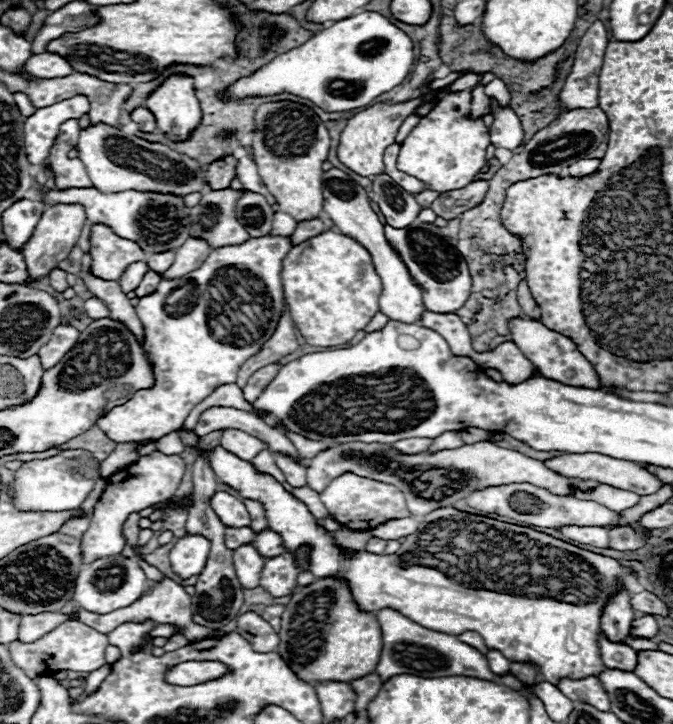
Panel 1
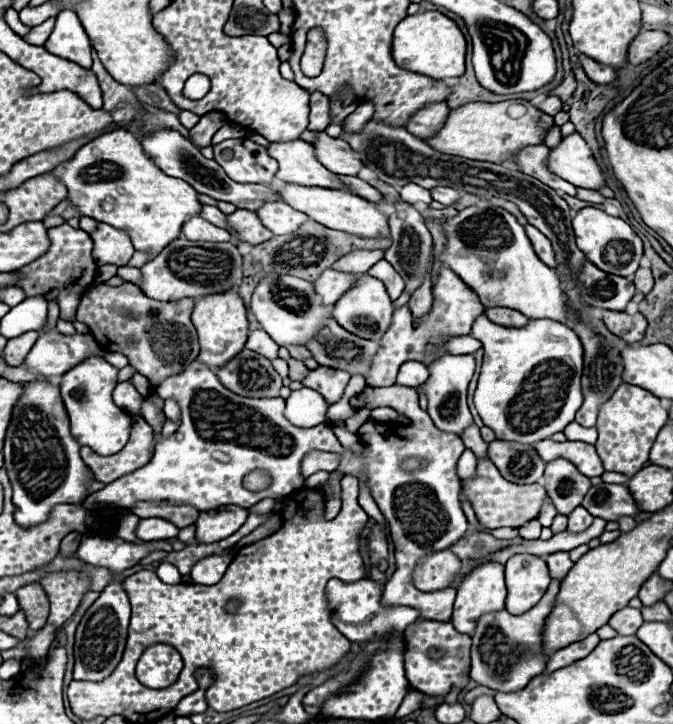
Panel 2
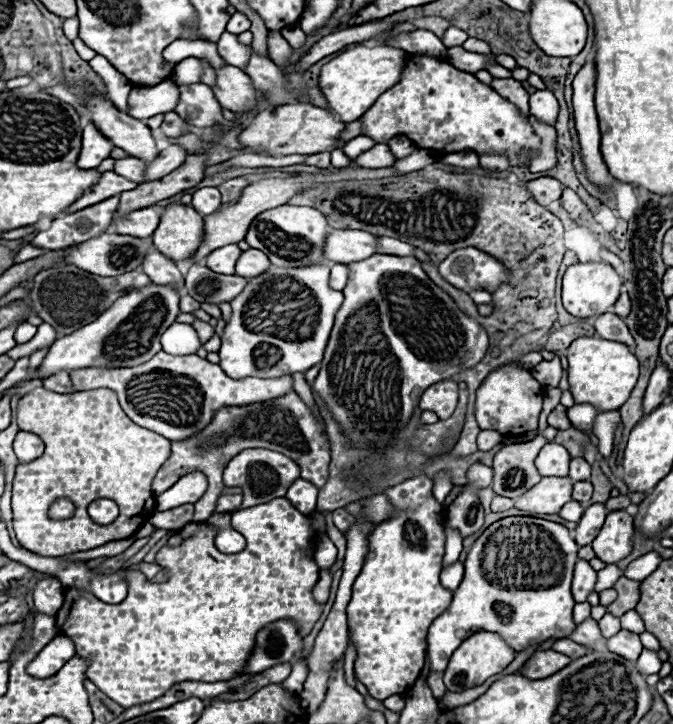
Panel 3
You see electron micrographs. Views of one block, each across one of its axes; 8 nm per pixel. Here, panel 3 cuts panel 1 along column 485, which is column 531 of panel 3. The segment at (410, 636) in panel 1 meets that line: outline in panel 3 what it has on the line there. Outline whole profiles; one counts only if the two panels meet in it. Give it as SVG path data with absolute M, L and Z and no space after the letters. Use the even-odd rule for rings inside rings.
M540 650L532 654L532 658L522 666L520 672L526 678L542 680L544 676L552 676L552 672L558 672L560 668L564 668L564 664L570 664L568 656L554 650Z

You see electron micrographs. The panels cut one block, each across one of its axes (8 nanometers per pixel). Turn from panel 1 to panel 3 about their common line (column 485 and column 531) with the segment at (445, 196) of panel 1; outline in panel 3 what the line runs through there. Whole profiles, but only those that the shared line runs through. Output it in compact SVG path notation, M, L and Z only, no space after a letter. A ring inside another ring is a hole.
M536 178L536 180L526 182L526 190L532 194L532 198L540 206L548 206L548 204L560 200L564 186L554 178Z

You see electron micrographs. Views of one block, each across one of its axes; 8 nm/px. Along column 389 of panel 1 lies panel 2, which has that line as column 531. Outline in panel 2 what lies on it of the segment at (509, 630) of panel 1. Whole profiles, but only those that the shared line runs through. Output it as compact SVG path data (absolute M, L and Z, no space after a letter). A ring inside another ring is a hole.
M520 553L513 555L504 565L506 586L508 586L508 596L506 596L506 610L512 614L524 614L528 608L532 608L540 598L544 596L550 577L546 562L538 556Z

